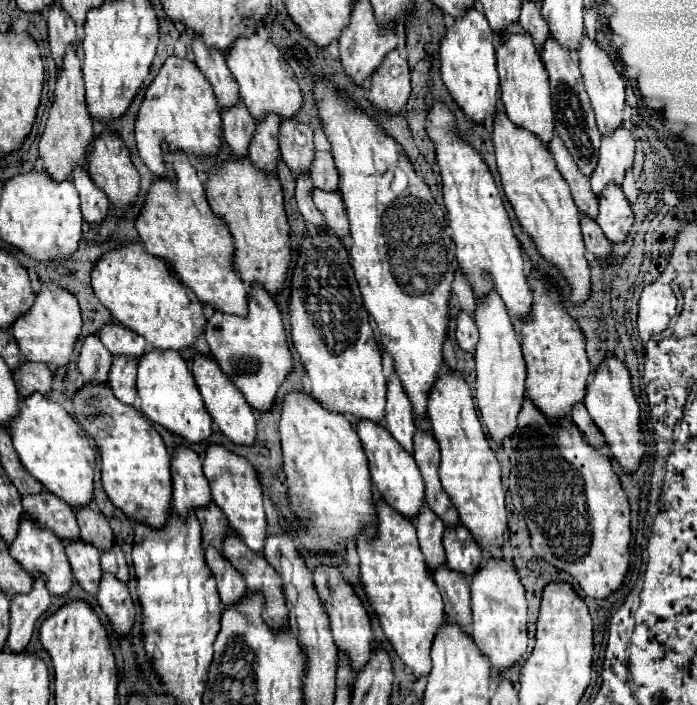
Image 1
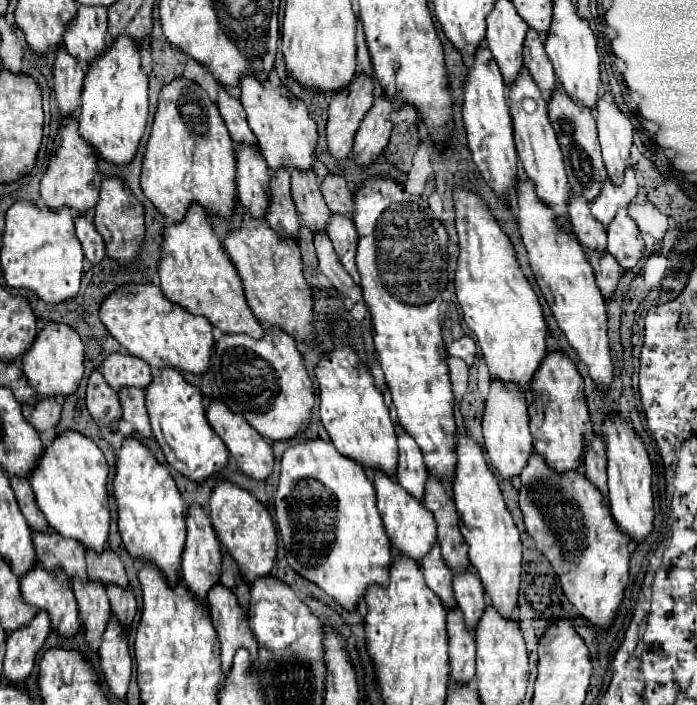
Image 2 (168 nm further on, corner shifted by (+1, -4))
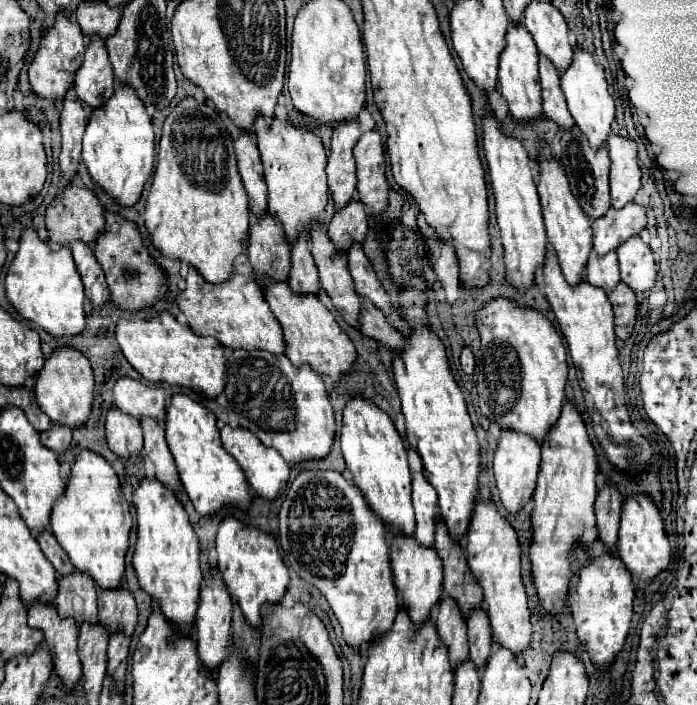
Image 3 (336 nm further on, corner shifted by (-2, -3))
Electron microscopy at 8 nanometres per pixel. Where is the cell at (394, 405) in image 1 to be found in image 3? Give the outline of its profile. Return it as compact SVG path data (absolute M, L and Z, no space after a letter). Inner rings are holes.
M423 473L413 475L413 507L417 519L417 529L413 537L421 547L433 547L439 505L437 505L437 493L431 487L431 483L423 477Z

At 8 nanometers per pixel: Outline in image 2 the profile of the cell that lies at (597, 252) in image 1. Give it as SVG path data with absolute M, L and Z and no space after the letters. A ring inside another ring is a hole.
M588 252L588 260L594 268L594 274L596 274L596 282L598 282L598 288L600 292L604 294L604 298L610 298L616 290L616 284L620 280L620 266L618 262L614 260L614 256L610 256L608 252Z

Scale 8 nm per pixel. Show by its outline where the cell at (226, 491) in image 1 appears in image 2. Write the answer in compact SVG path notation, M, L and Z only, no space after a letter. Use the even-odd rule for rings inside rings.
M226 480L214 482L208 508L212 516L212 526L220 538L220 544L238 562L240 574L244 576L244 580L252 582L256 576L270 574L276 558L276 530L268 508L258 498L254 498L248 490Z

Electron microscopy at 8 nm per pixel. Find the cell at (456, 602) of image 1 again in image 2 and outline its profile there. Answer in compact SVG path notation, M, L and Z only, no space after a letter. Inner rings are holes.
M460 606L446 608L448 620L448 638L450 638L450 678L460 682L470 682L476 674L474 658L476 644L474 634L470 632Z

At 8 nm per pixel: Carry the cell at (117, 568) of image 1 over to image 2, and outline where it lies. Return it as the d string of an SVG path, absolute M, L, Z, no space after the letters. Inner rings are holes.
M108 584L106 592L108 592L110 604L112 604L112 612L118 616L122 626L130 626L132 618L136 614L136 598L134 598L132 590L120 588L118 584Z

